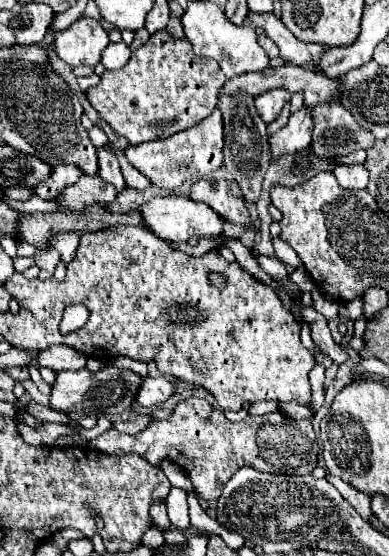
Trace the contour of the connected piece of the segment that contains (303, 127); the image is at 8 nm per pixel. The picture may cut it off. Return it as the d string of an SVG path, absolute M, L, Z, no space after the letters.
M307 107L297 111L295 115L289 117L289 123L273 133L269 137L269 153L271 153L271 163L279 161L285 155L297 153L305 147L311 145L311 133L313 133L313 121L309 117Z

